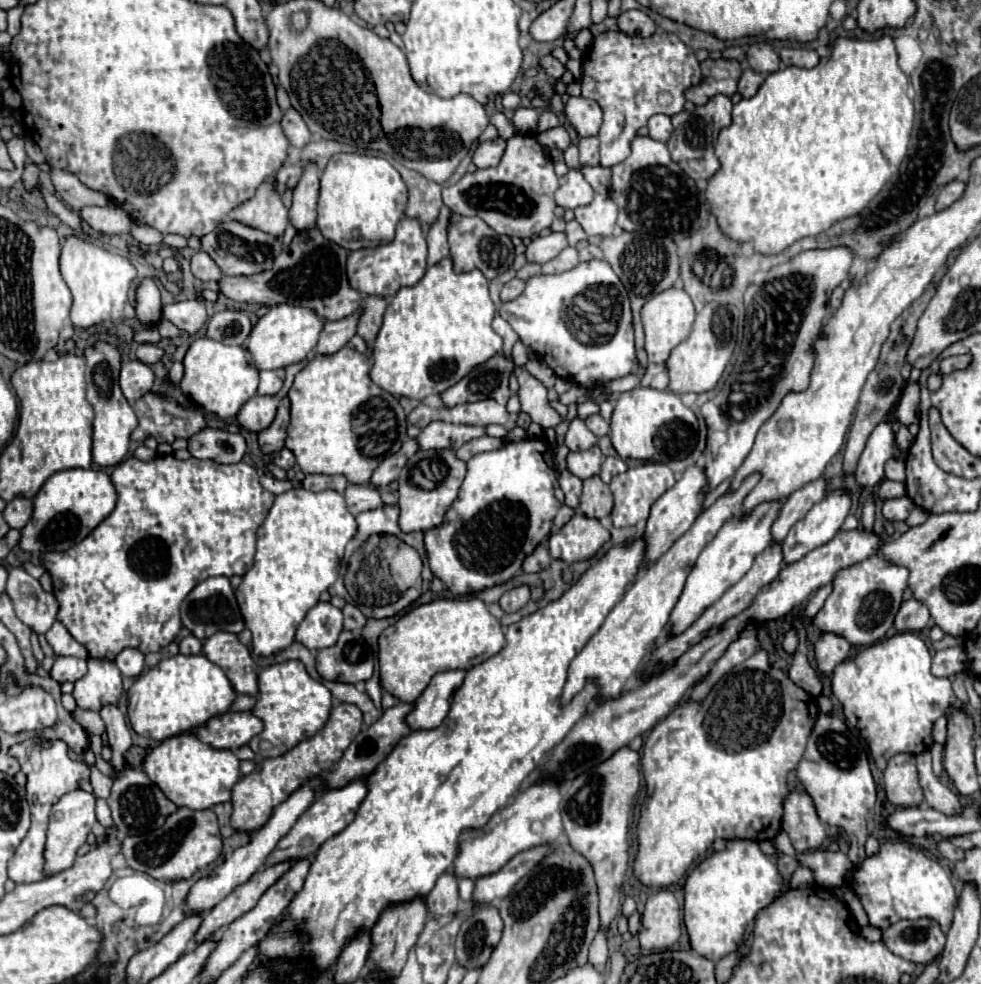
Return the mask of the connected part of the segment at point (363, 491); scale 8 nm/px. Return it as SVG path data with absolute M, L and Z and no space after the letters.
M348 485L344 497L346 497L348 511L352 515L358 515L362 511L370 511L370 509L376 509L382 505L378 489L370 487L370 485Z

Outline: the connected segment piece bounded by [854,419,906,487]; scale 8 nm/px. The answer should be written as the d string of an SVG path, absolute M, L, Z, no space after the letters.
M884 419L870 433L866 449L860 455L858 467L854 471L856 483L860 487L874 487L874 485L878 485L880 479L884 477L884 463L890 457L896 457L896 459L904 461L906 451L898 447L896 437L892 433L892 423L888 419Z

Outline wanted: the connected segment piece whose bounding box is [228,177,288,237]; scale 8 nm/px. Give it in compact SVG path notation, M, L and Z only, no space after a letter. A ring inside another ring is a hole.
M274 177L264 181L252 199L234 207L228 217L244 225L252 225L274 237L280 237L288 225L288 209L282 205L280 193L274 187Z

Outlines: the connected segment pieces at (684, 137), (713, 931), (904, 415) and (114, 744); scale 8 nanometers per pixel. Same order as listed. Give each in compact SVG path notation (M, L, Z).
M716 95L706 105L686 107L684 111L672 117L674 133L666 145L670 149L672 159L684 169L684 173L688 173L688 177L710 179L720 169L720 161L714 155L714 135L720 133L722 127L730 125L730 113L732 113L732 101L724 95Z
M728 841L724 851L710 855L686 879L684 885L684 925L692 949L718 961L738 949L746 925L756 917L758 909L770 905L776 893L784 887L776 863L772 863L756 841Z
M912 383L904 389L904 395L902 395L896 411L890 415L890 421L918 423L918 405L920 405L920 389L916 383Z
M104 705L104 709L100 711L100 717L106 723L108 745L112 749L110 765L112 765L114 777L118 777L124 771L124 753L132 745L130 731L128 731L128 725L126 725L126 717L116 705Z

